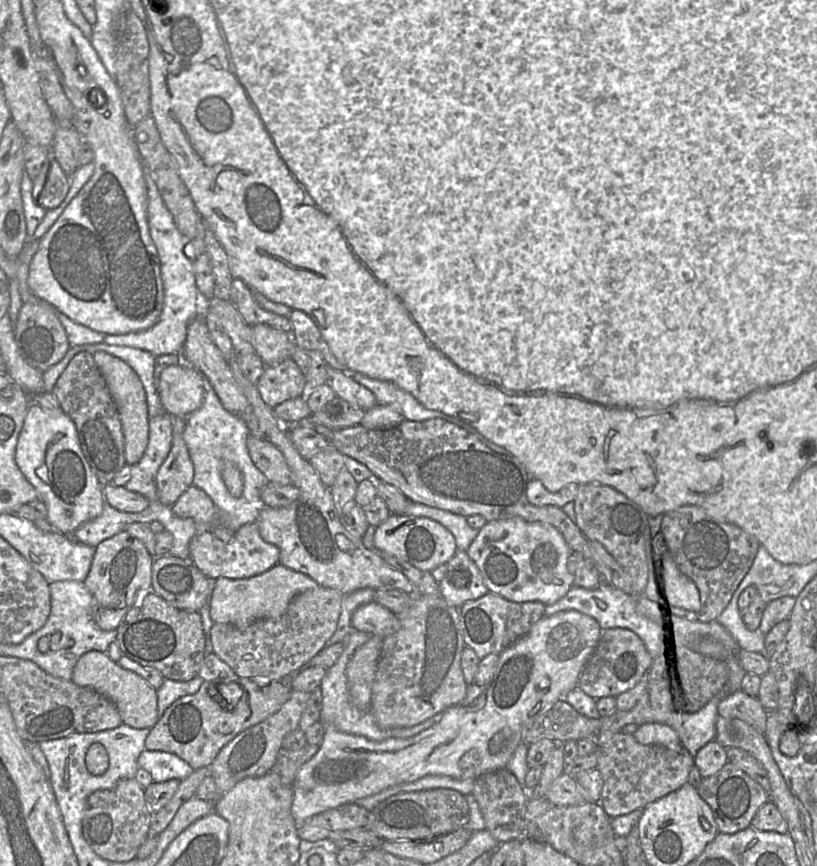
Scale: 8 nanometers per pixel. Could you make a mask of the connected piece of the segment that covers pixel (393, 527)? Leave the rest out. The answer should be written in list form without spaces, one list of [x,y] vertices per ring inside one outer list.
[[[391,514],[376,527],[373,539],[374,548],[379,553],[395,556],[427,572],[446,564],[457,551],[455,538],[451,532],[439,522],[428,517]]]

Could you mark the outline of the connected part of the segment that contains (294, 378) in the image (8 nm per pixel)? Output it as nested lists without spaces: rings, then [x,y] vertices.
[[[292,358],[266,366],[255,385],[261,398],[270,408],[283,402],[306,397],[306,377]]]

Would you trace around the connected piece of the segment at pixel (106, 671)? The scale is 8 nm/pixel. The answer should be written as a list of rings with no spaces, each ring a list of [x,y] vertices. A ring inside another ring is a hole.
[[[91,650],[77,661],[71,679],[75,684],[90,688],[110,699],[117,707],[122,723],[143,729],[152,728],[158,721],[157,690],[138,674],[121,667],[105,652]]]

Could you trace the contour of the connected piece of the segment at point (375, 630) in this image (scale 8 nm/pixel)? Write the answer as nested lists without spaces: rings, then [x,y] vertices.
[[[373,601],[358,607],[352,617],[353,629],[385,638],[400,628],[399,616]]]

